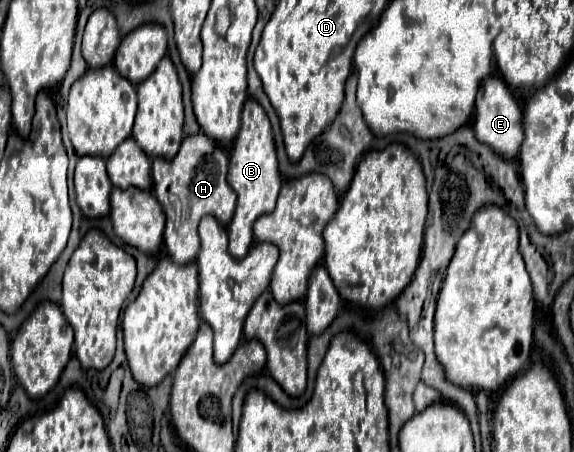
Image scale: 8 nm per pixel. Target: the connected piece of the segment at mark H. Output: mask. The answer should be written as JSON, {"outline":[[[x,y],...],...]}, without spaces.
{"outline":[[[199,130],[197,134],[185,136],[179,152],[173,158],[169,158],[169,160],[163,156],[153,158],[151,190],[157,196],[157,200],[161,202],[163,212],[167,216],[163,244],[175,262],[187,264],[197,258],[197,250],[201,248],[197,224],[203,216],[211,214],[221,222],[221,226],[229,224],[229,218],[233,216],[235,194],[233,194],[233,190],[229,190],[229,184],[225,180],[227,166],[229,166],[229,156],[203,130]]]}

